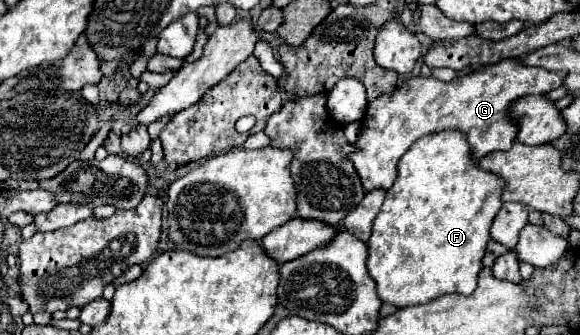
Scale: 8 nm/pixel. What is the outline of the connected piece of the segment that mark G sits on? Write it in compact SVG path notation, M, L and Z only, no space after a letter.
M518 60L496 62L484 70L456 76L450 82L440 82L434 76L414 76L404 82L404 88L400 86L396 92L378 96L368 104L356 152L352 152L348 160L352 160L364 184L364 192L372 192L378 188L388 190L392 186L396 180L396 164L412 142L440 130L458 130L466 134L474 160L496 150L508 150L516 138L516 126L508 118L508 106L520 96L546 94L558 88L564 76L564 72L530 68Z

